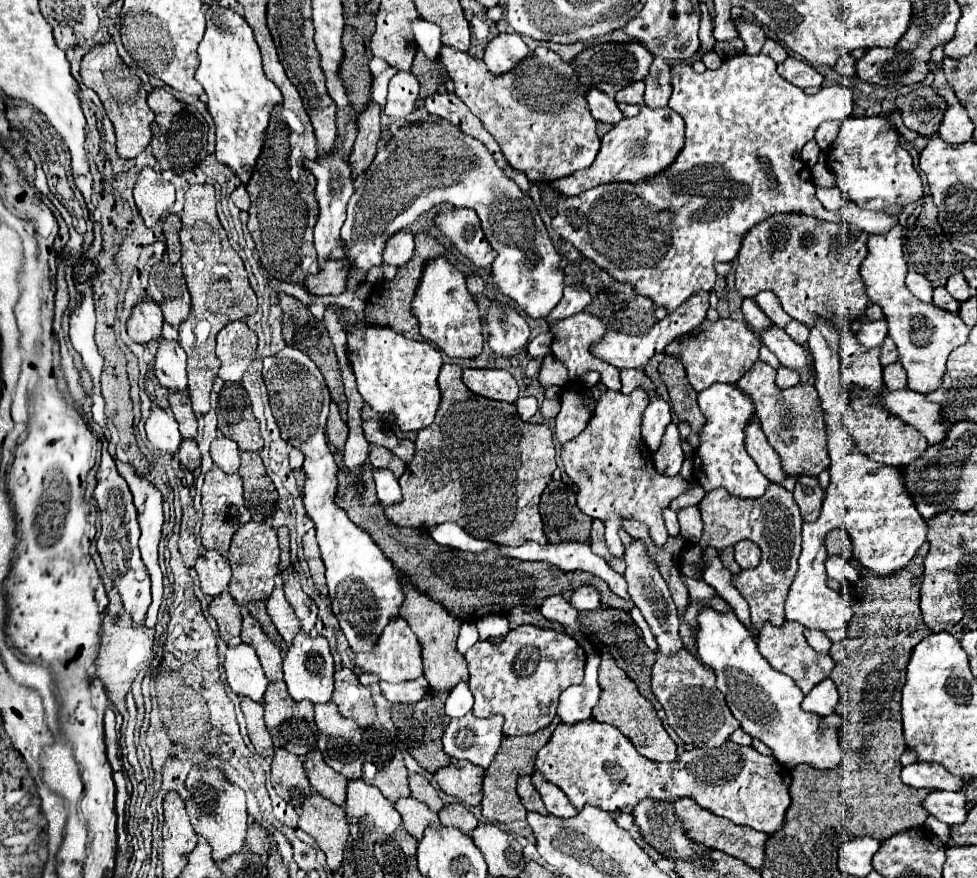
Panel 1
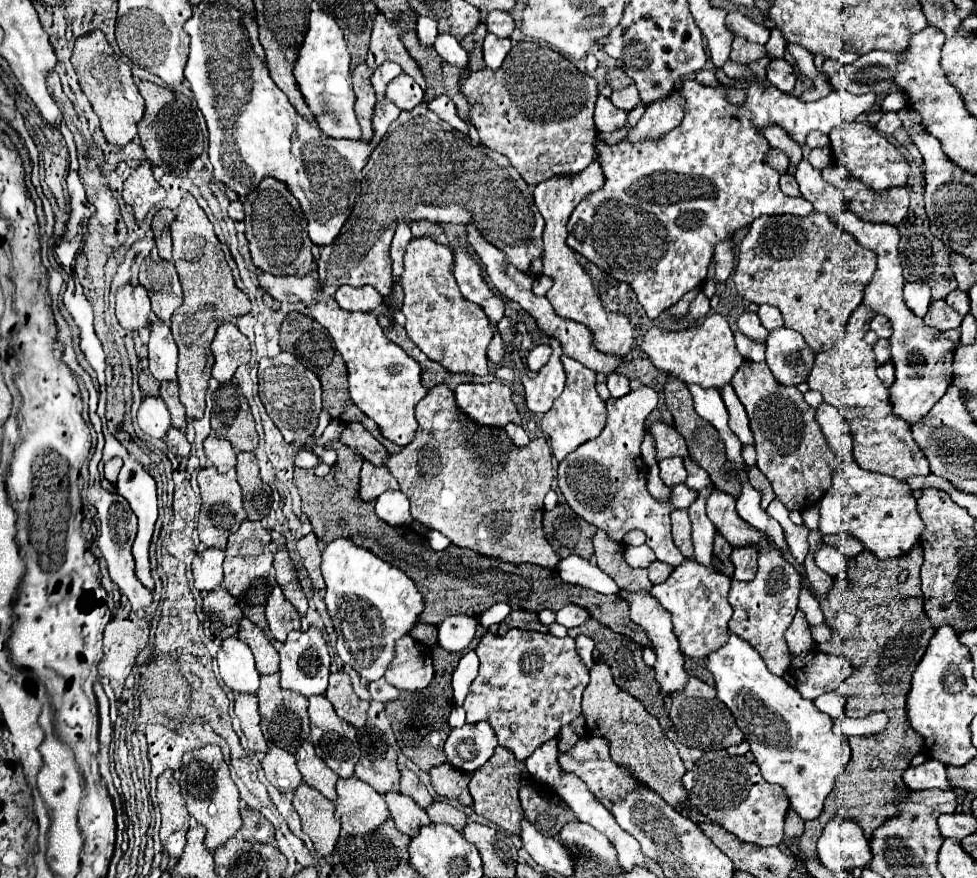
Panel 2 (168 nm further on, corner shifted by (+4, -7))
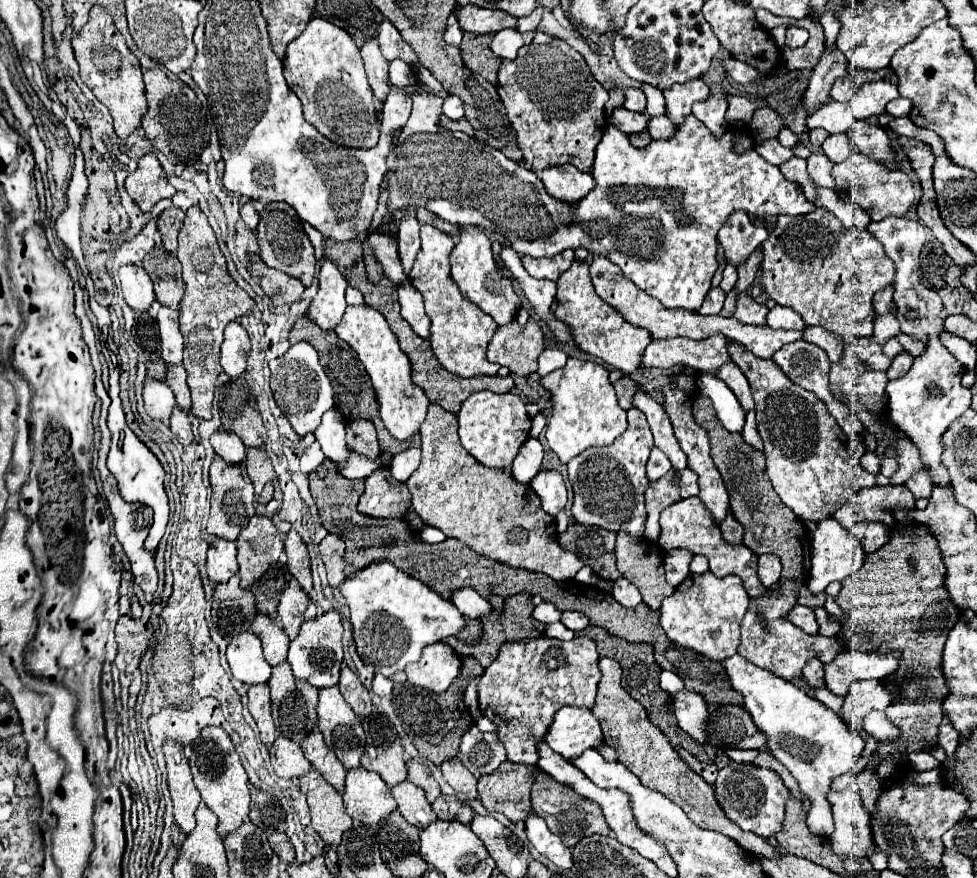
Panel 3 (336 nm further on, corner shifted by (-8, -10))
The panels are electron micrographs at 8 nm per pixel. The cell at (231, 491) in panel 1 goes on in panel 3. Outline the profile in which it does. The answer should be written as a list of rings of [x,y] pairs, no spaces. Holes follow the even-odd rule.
[[[217,458],[211,464],[211,514],[209,514],[209,524],[207,524],[207,534],[213,534],[217,538],[225,538],[235,542],[241,528],[245,528],[245,524],[249,524],[249,518],[255,516],[255,506],[253,506],[253,484],[247,476],[247,470],[243,464],[231,466],[225,464],[225,460]]]

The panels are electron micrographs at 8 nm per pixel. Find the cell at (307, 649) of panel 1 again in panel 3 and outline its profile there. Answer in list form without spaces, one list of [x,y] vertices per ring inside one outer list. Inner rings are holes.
[[[331,610],[315,620],[307,620],[301,624],[299,636],[289,646],[289,664],[293,668],[293,676],[309,682],[315,688],[329,688],[339,682],[339,668],[343,662],[343,646],[341,646],[343,626],[339,612]]]

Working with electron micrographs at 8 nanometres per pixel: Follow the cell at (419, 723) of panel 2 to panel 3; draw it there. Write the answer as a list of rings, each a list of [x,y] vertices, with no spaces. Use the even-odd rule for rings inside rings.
[[[461,656],[461,672],[449,686],[449,690],[441,694],[425,692],[421,688],[415,688],[411,684],[397,684],[393,690],[393,704],[399,720],[403,722],[403,728],[407,736],[413,740],[415,748],[419,750],[419,756],[433,764],[443,764],[449,758],[457,758],[459,754],[459,740],[461,736],[473,726],[473,718],[463,704],[463,692],[471,678],[483,672],[483,666],[473,656]]]

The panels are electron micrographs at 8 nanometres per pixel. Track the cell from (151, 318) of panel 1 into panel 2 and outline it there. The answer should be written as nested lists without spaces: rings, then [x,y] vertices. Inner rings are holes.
[[[125,283],[123,287],[117,289],[115,301],[117,301],[117,319],[125,329],[133,331],[149,325],[151,301],[143,285]]]

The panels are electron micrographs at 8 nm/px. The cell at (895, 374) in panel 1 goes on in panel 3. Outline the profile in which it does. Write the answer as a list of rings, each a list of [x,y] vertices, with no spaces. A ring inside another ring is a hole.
[[[903,350],[903,352],[897,356],[897,360],[891,362],[891,366],[889,366],[889,370],[887,370],[889,380],[897,380],[897,378],[901,378],[901,376],[911,368],[911,362],[913,362],[913,356],[911,356],[909,352]]]

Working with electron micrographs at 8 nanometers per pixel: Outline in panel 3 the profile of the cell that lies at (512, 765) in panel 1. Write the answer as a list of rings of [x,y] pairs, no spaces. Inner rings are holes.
[[[503,762],[495,772],[479,778],[479,798],[487,812],[501,812],[511,822],[531,814],[531,786],[539,776],[537,766]]]

